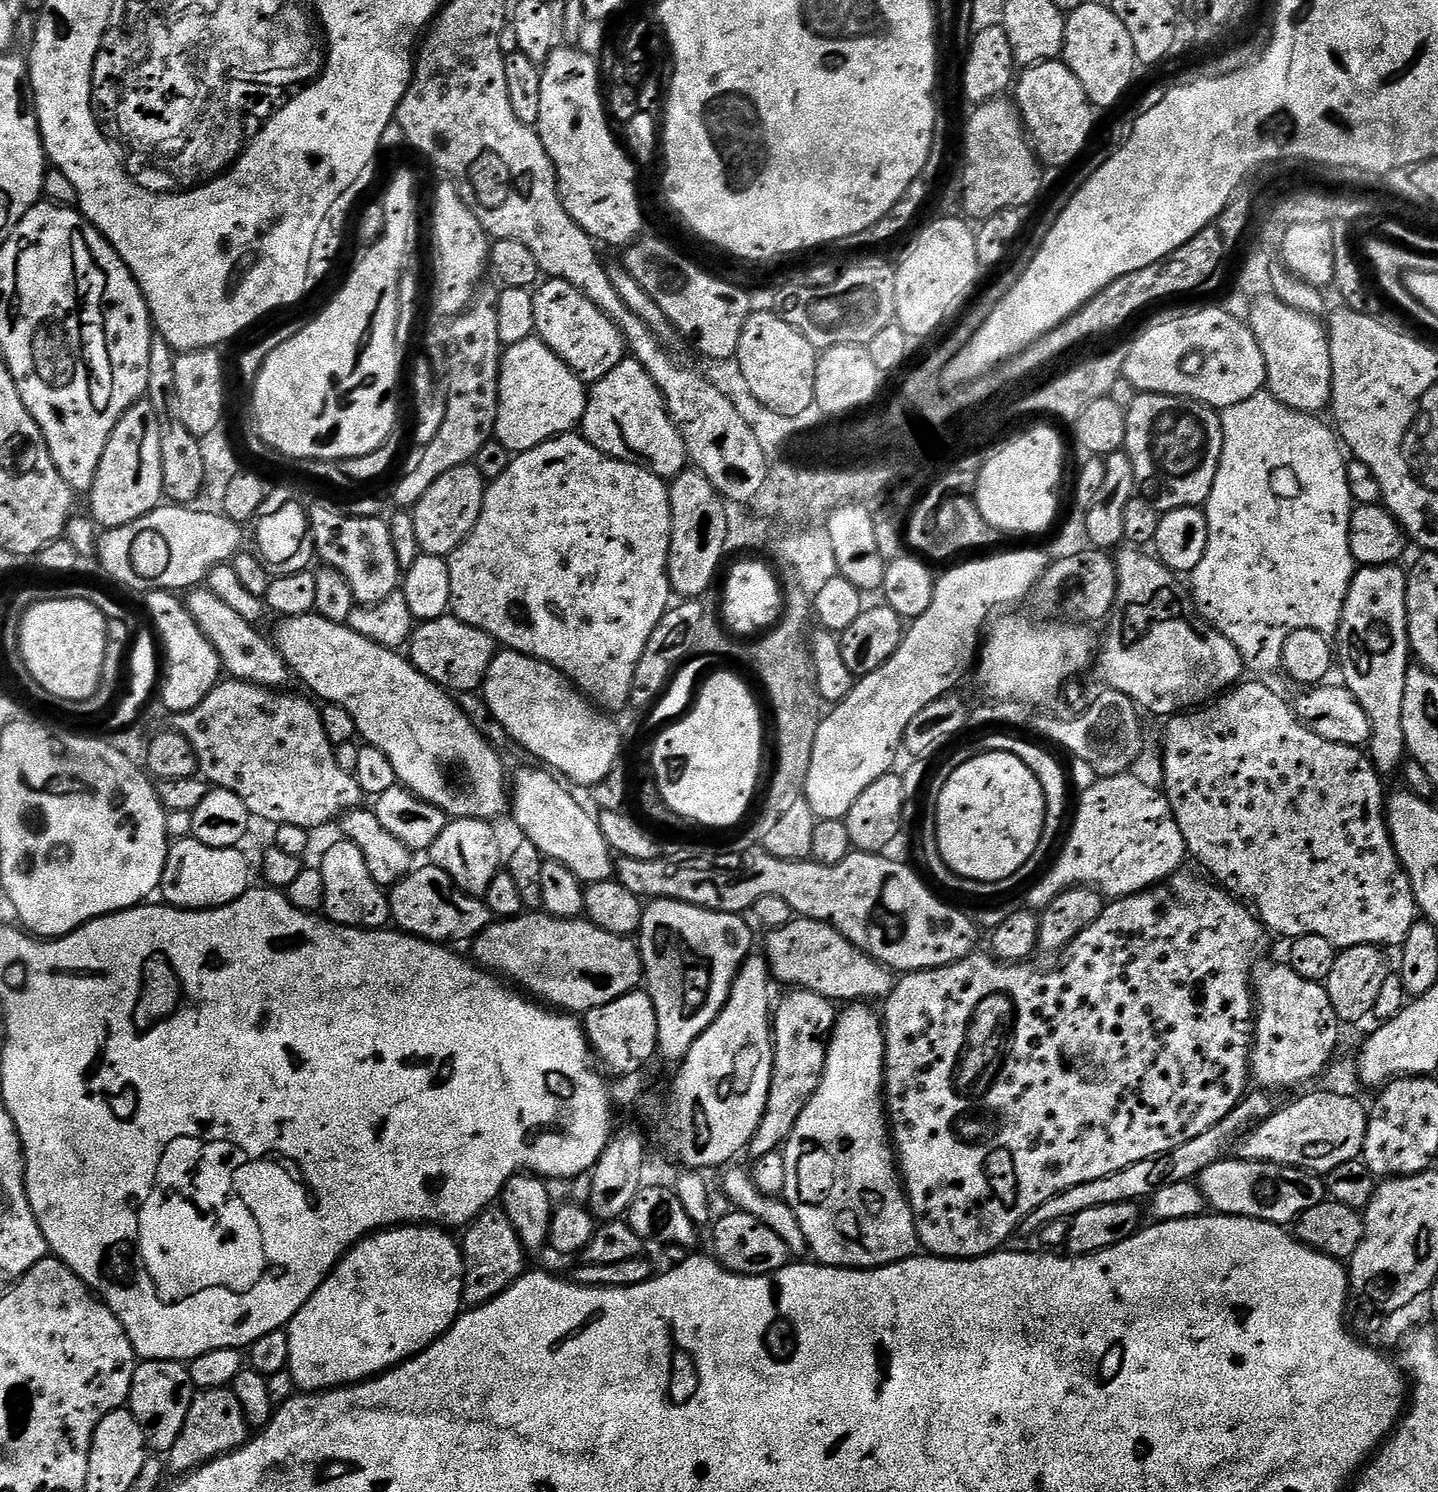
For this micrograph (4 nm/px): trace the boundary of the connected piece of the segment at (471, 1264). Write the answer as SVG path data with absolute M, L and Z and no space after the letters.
M489 1206L485 1208L468 1225L463 1236L464 1295L462 1300L465 1305L479 1306L498 1298L498 1294L502 1294L519 1276L524 1275L526 1249L503 1207Z

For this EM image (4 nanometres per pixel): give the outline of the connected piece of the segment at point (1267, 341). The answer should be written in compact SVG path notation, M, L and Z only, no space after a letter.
M1274 295L1254 301L1252 312L1246 320L1258 342L1258 350L1262 350L1262 358L1266 358L1267 391L1295 412L1323 413L1323 408L1325 411L1332 402L1332 363L1327 327L1317 317L1296 310L1293 306L1286 306L1286 303L1280 302Z

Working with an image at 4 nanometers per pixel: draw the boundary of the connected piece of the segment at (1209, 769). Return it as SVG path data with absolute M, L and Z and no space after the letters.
M1241 682L1231 690L1223 693L1215 702L1209 703L1207 706L1201 706L1195 710L1185 711L1183 714L1177 714L1171 717L1167 721L1167 724L1168 729L1164 732L1164 784L1162 783L1162 791L1167 796L1170 806L1174 810L1174 818L1178 818L1178 826L1182 830L1182 838L1188 847L1189 857L1193 861L1196 859L1205 868L1203 871L1213 881L1219 882L1227 891L1235 894L1241 901L1251 905L1258 913L1260 923L1268 929L1269 933L1275 935L1277 932L1280 936L1295 938L1297 936L1305 936L1306 934L1318 934L1318 938L1326 938L1326 942L1330 942L1337 950L1362 946L1363 944L1375 944L1377 946L1385 946L1384 944L1399 946L1403 944L1404 939L1410 934L1410 930L1418 923L1416 899L1414 898L1414 890L1410 886L1410 878L1404 873L1404 867L1401 866L1400 859L1397 858L1396 851L1392 845L1392 837L1388 834L1386 791L1384 792L1383 786L1380 785L1380 780L1382 780L1381 773L1376 771L1375 764L1372 763L1371 759L1360 748L1342 746L1338 742L1326 742L1326 738L1314 734L1308 727L1300 723L1300 719L1296 716L1296 709L1289 701L1287 704L1274 689L1267 688L1264 684L1247 684L1247 682Z

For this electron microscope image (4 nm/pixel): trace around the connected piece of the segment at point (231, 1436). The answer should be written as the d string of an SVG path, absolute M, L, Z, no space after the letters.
M231 1387L206 1388L193 1395L190 1414L186 1414L186 1426L182 1434L178 1434L178 1442L174 1442L172 1451L167 1453L166 1464L176 1474L187 1474L225 1452L236 1451L249 1439L250 1429L246 1414L242 1414L242 1402L234 1398Z

